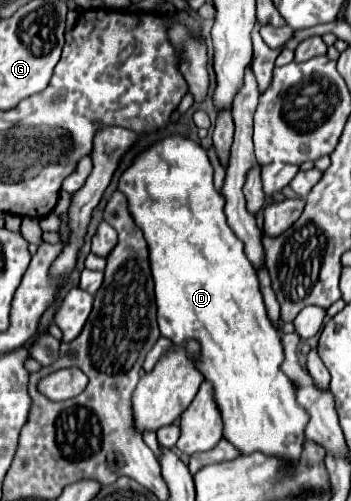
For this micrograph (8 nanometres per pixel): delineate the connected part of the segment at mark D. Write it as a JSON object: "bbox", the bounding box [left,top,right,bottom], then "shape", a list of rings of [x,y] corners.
{"bbox":[117,134,309,462],"shape":[[[179,134],[167,136],[133,158],[131,166],[119,176],[117,190],[125,194],[129,214],[147,240],[161,336],[181,346],[185,346],[189,340],[199,342],[201,356],[195,356],[195,368],[215,388],[215,400],[225,424],[223,436],[243,454],[259,450],[285,462],[295,462],[303,450],[303,430],[309,418],[307,412],[303,412],[295,402],[293,382],[279,368],[283,362],[281,338],[267,318],[259,280],[243,252],[243,244],[229,228],[223,214],[225,200],[213,188],[213,166],[209,152],[201,144]]]}

